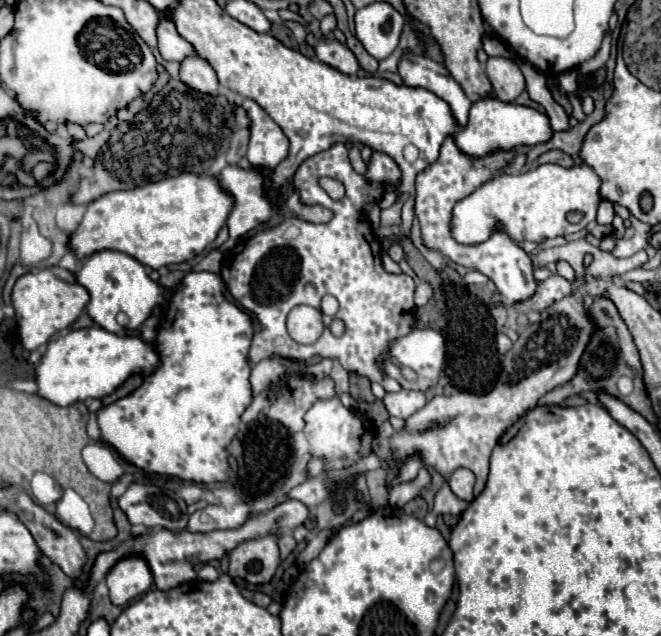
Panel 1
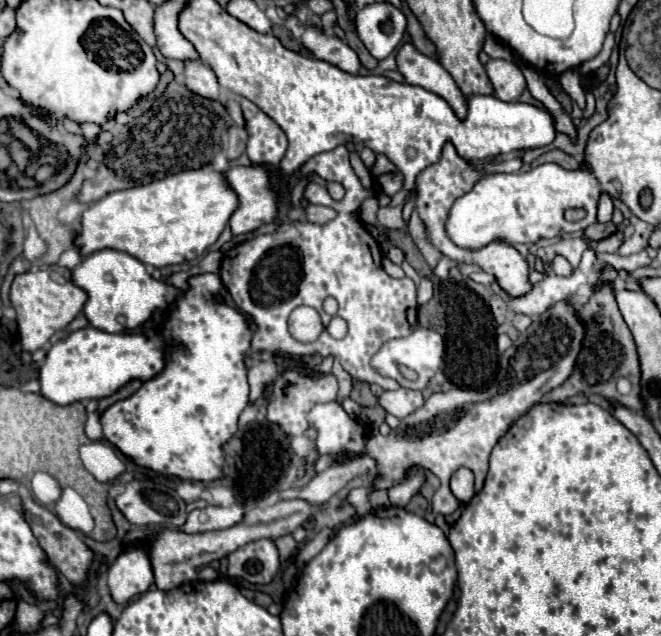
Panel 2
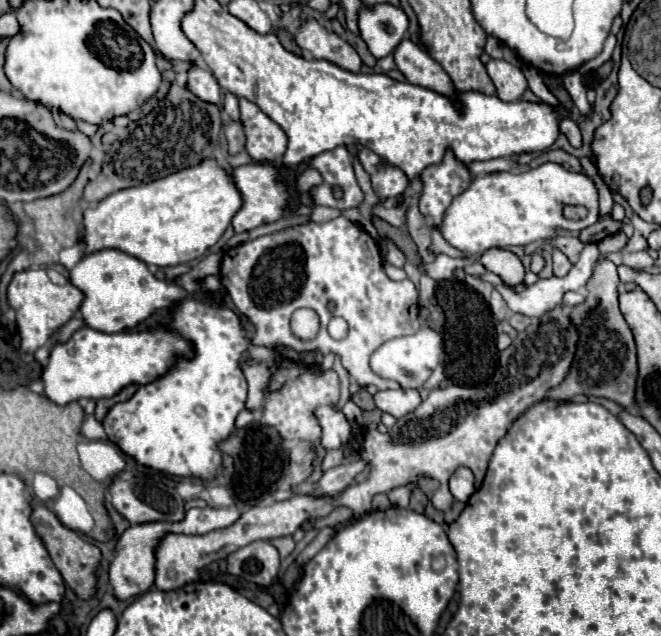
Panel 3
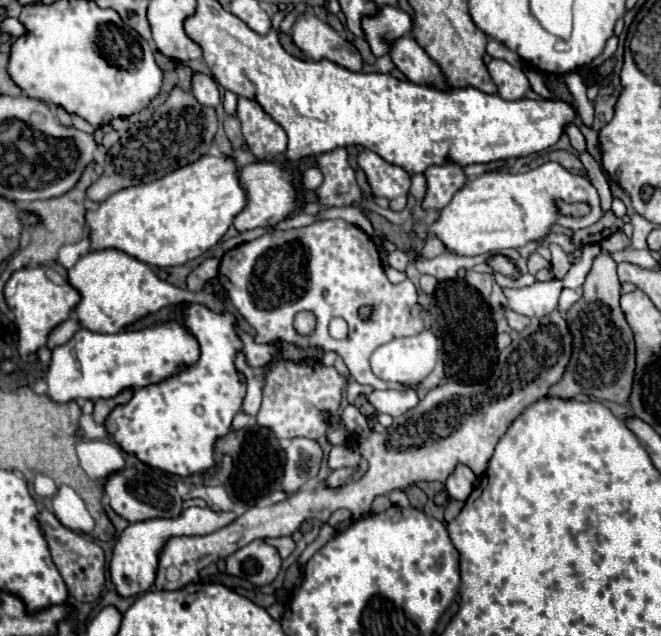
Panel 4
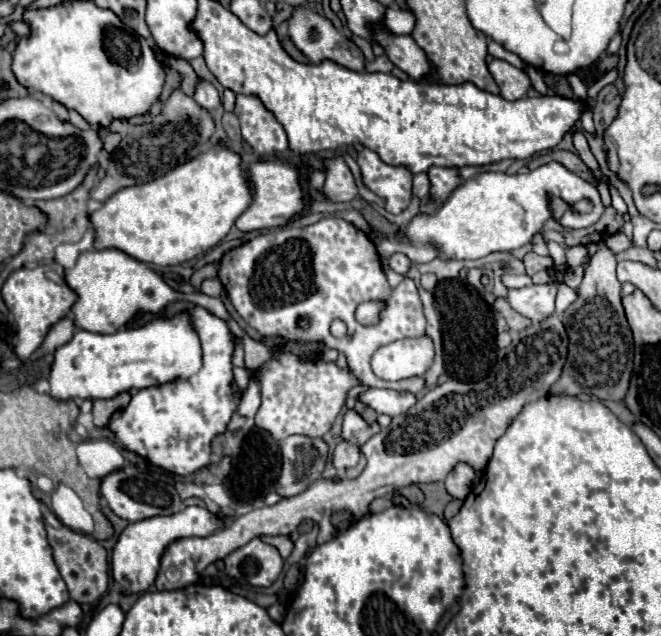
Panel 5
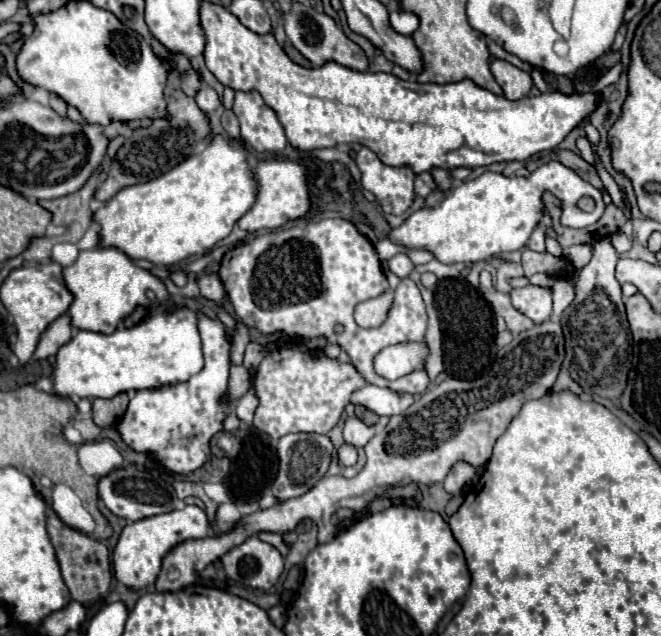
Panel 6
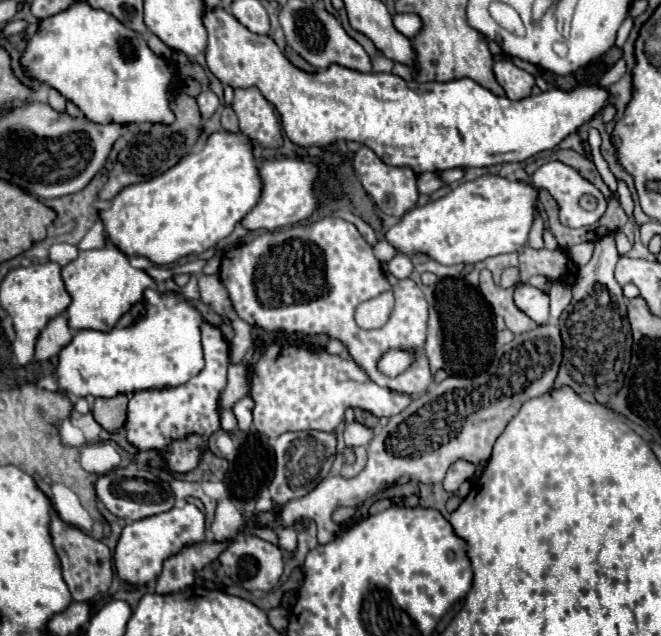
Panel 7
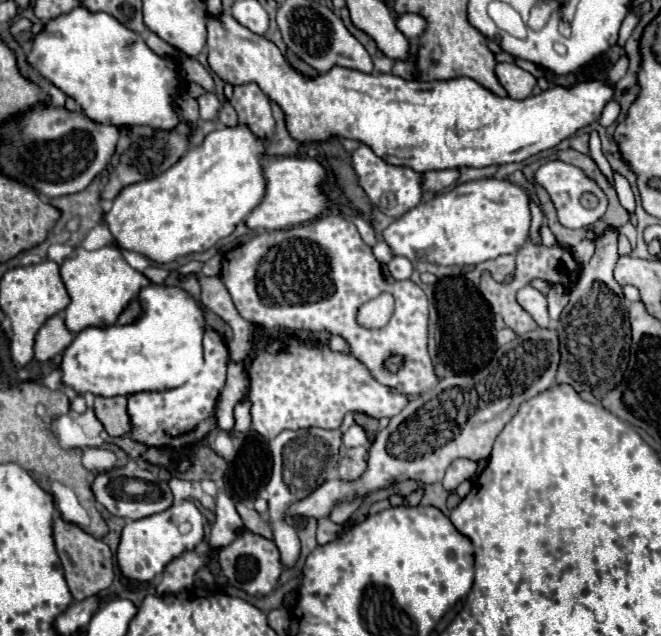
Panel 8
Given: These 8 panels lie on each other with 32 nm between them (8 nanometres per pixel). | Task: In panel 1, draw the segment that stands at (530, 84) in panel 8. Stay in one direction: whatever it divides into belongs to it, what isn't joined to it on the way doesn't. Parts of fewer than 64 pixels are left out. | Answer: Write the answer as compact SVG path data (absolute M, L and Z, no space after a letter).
M488 58L486 74L494 88L494 94L502 102L514 102L524 92L524 76L520 68L508 58Z

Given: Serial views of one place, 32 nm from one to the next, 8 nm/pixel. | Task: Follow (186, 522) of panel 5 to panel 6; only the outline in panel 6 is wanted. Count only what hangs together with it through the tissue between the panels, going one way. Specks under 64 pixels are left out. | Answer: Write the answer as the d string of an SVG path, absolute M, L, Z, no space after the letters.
M184 506L182 510L170 512L170 514L150 516L134 524L128 524L122 530L120 540L112 554L112 566L114 566L116 580L122 582L130 590L142 590L154 584L160 572L160 566L162 566L162 558L172 546L176 546L178 542L190 540L190 538L206 538L210 530L212 530L212 522L208 520L206 512L198 506Z

